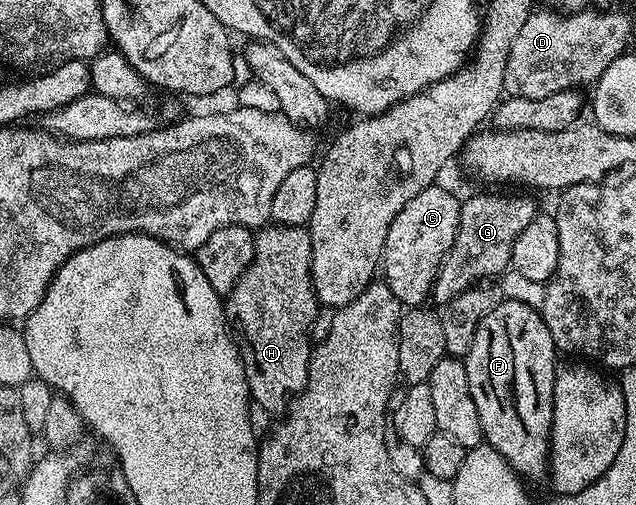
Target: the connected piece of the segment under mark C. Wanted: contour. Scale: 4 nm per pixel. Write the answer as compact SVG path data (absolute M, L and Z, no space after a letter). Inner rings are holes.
M431 186L420 190L420 194L416 194L416 198L409 200L404 210L396 214L392 226L388 226L388 238L384 242L380 268L383 273L386 271L384 282L390 287L398 303L406 308L425 305L431 299L438 267L441 266L458 233L459 197L454 197L446 188L438 187Z

